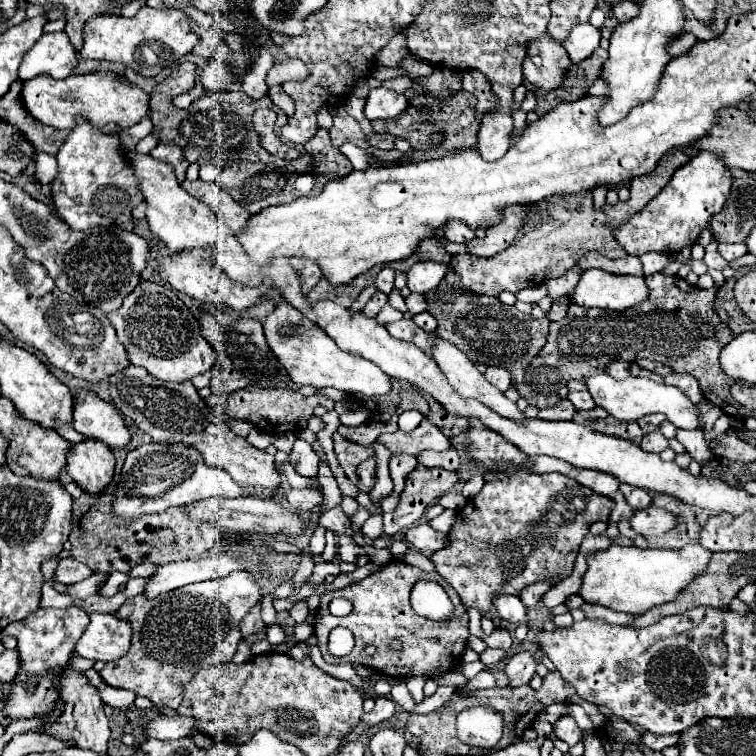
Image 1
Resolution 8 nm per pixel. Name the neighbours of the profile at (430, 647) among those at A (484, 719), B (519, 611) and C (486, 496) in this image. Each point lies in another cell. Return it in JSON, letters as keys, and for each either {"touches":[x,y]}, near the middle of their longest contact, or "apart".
{"A":"apart","B":"apart","C":{"touches":[453,589]}}

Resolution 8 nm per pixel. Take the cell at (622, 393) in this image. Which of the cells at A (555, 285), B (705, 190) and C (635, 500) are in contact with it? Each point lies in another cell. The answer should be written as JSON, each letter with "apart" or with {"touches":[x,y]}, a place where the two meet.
{"A":"apart","B":"apart","C":"apart"}

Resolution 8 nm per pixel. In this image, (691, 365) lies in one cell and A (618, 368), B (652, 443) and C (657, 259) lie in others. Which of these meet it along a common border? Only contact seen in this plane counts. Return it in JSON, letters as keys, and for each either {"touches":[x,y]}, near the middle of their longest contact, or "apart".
{"A":{"touches":[617,360]},"B":"apart","C":{"touches":[653,273]}}

